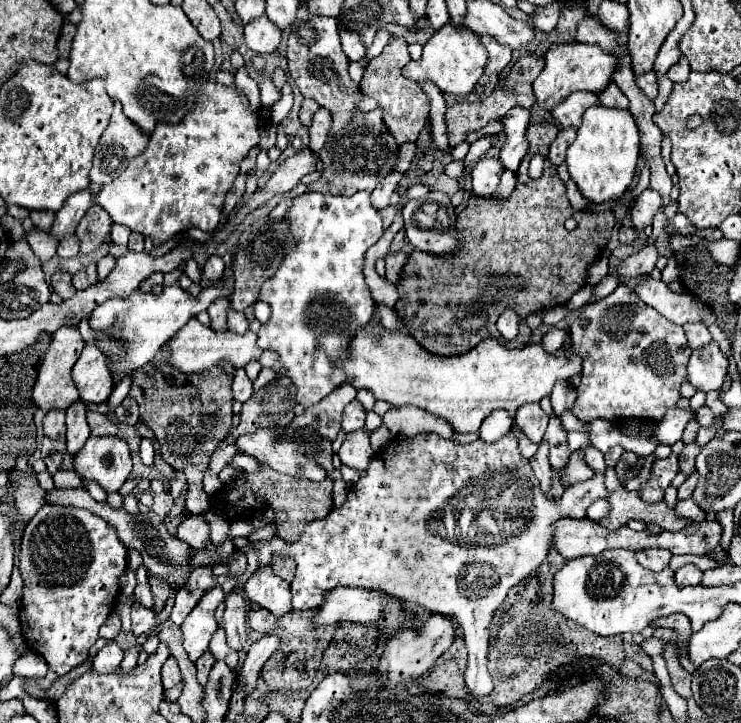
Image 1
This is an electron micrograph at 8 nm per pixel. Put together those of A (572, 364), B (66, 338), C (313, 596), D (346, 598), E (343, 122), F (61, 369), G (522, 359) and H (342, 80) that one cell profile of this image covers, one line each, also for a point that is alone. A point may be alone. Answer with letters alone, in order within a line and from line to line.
A G
B F
C
D
E H

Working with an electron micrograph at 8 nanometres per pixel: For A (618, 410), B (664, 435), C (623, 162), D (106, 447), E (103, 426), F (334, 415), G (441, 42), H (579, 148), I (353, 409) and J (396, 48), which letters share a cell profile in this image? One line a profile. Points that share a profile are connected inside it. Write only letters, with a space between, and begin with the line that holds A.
A
B
C H
D
E
F
G
I
J

